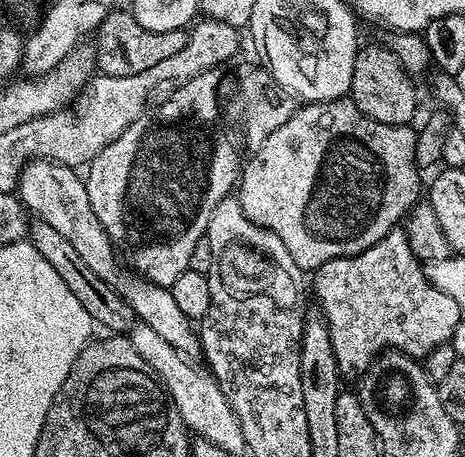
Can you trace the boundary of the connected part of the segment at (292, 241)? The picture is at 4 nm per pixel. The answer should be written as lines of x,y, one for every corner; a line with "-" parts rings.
349,99
303,104
301,107
295,108
294,114
288,119
288,123
276,127
276,131
272,131
272,135
268,135
266,144
249,154
250,162
247,165
245,162
241,166
240,180
236,186
238,202
244,211
244,215
248,215
248,219
252,219
252,223
272,231
282,240
284,247
288,247
288,255
292,255
292,259
298,266
304,271
316,271
332,259
355,257
356,254
363,253
365,249
372,247
380,239
384,239
384,235
388,235
390,230
395,228
414,208
420,197
418,192
421,189
423,192
424,189
424,181
422,185
421,179
418,178
420,176
418,164
414,162
417,138
417,132
410,125
376,123
376,119
364,115
356,107
356,103

